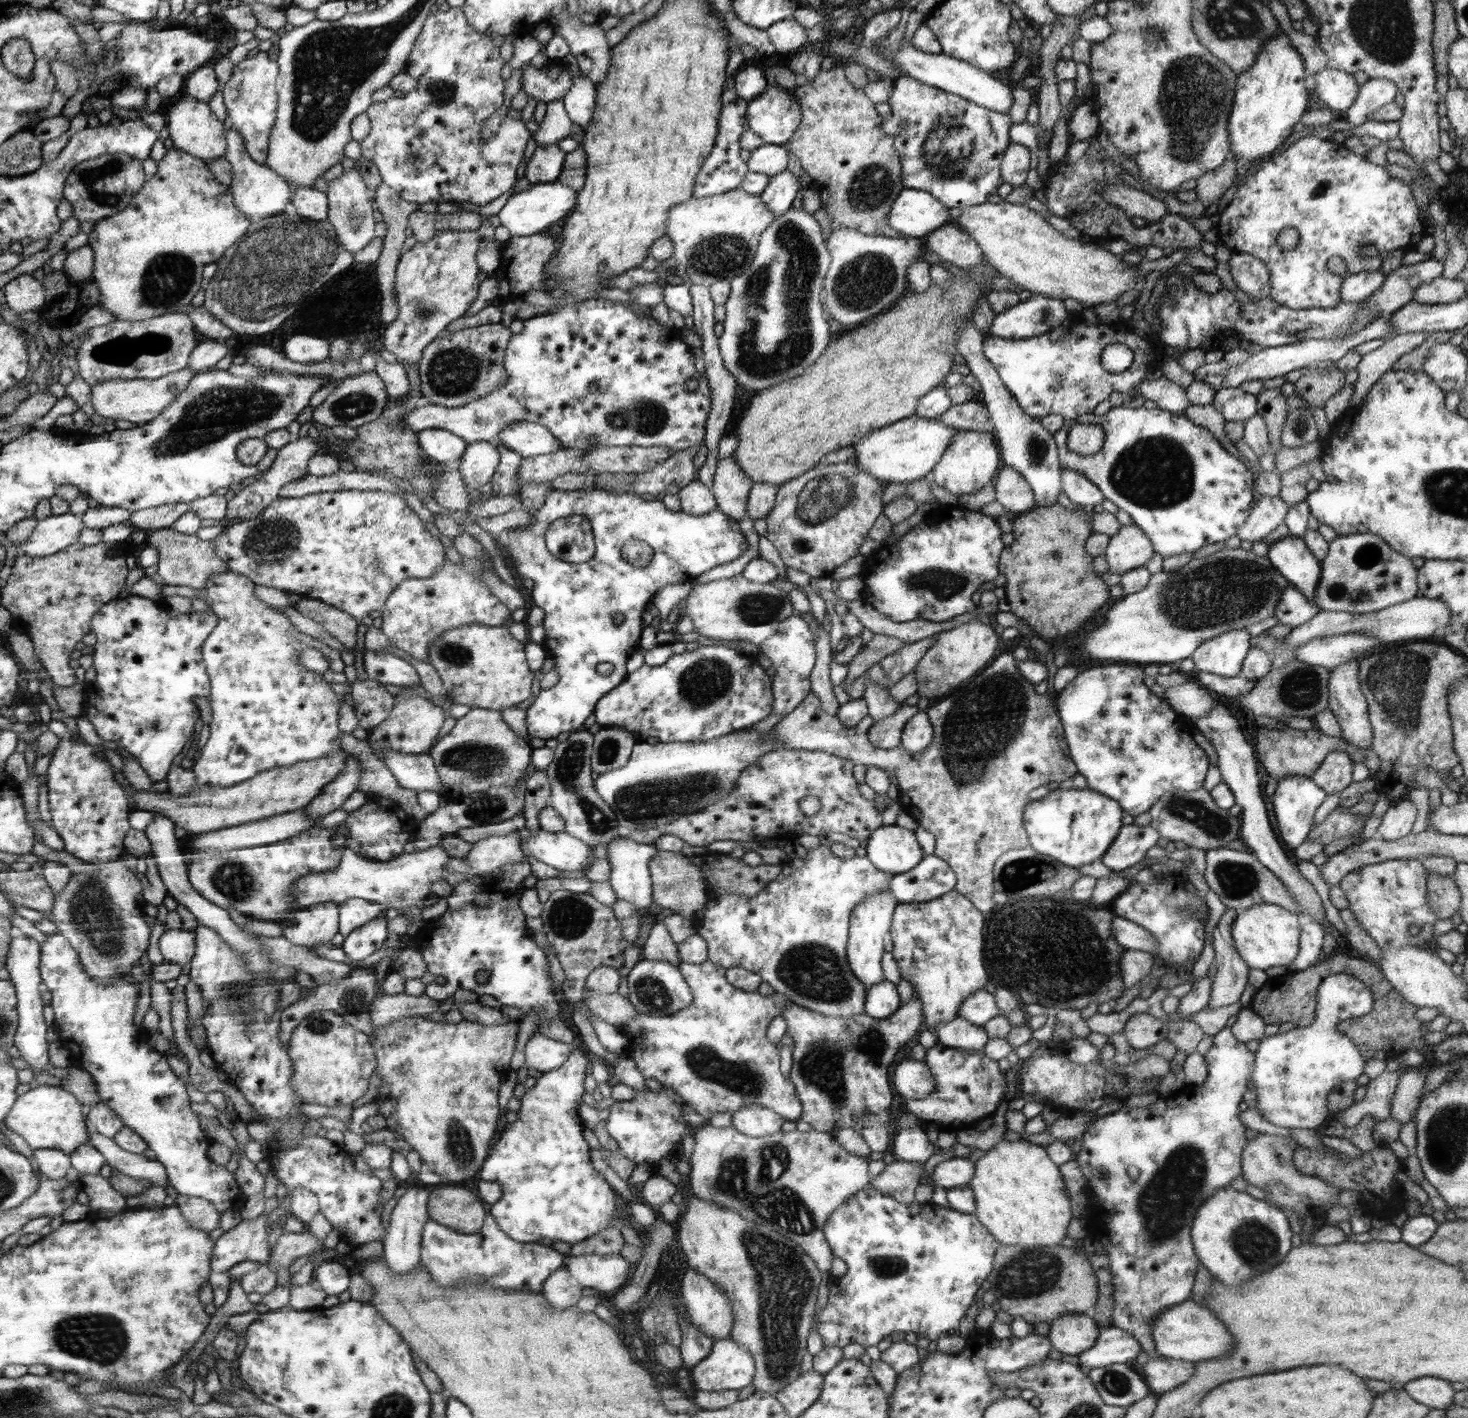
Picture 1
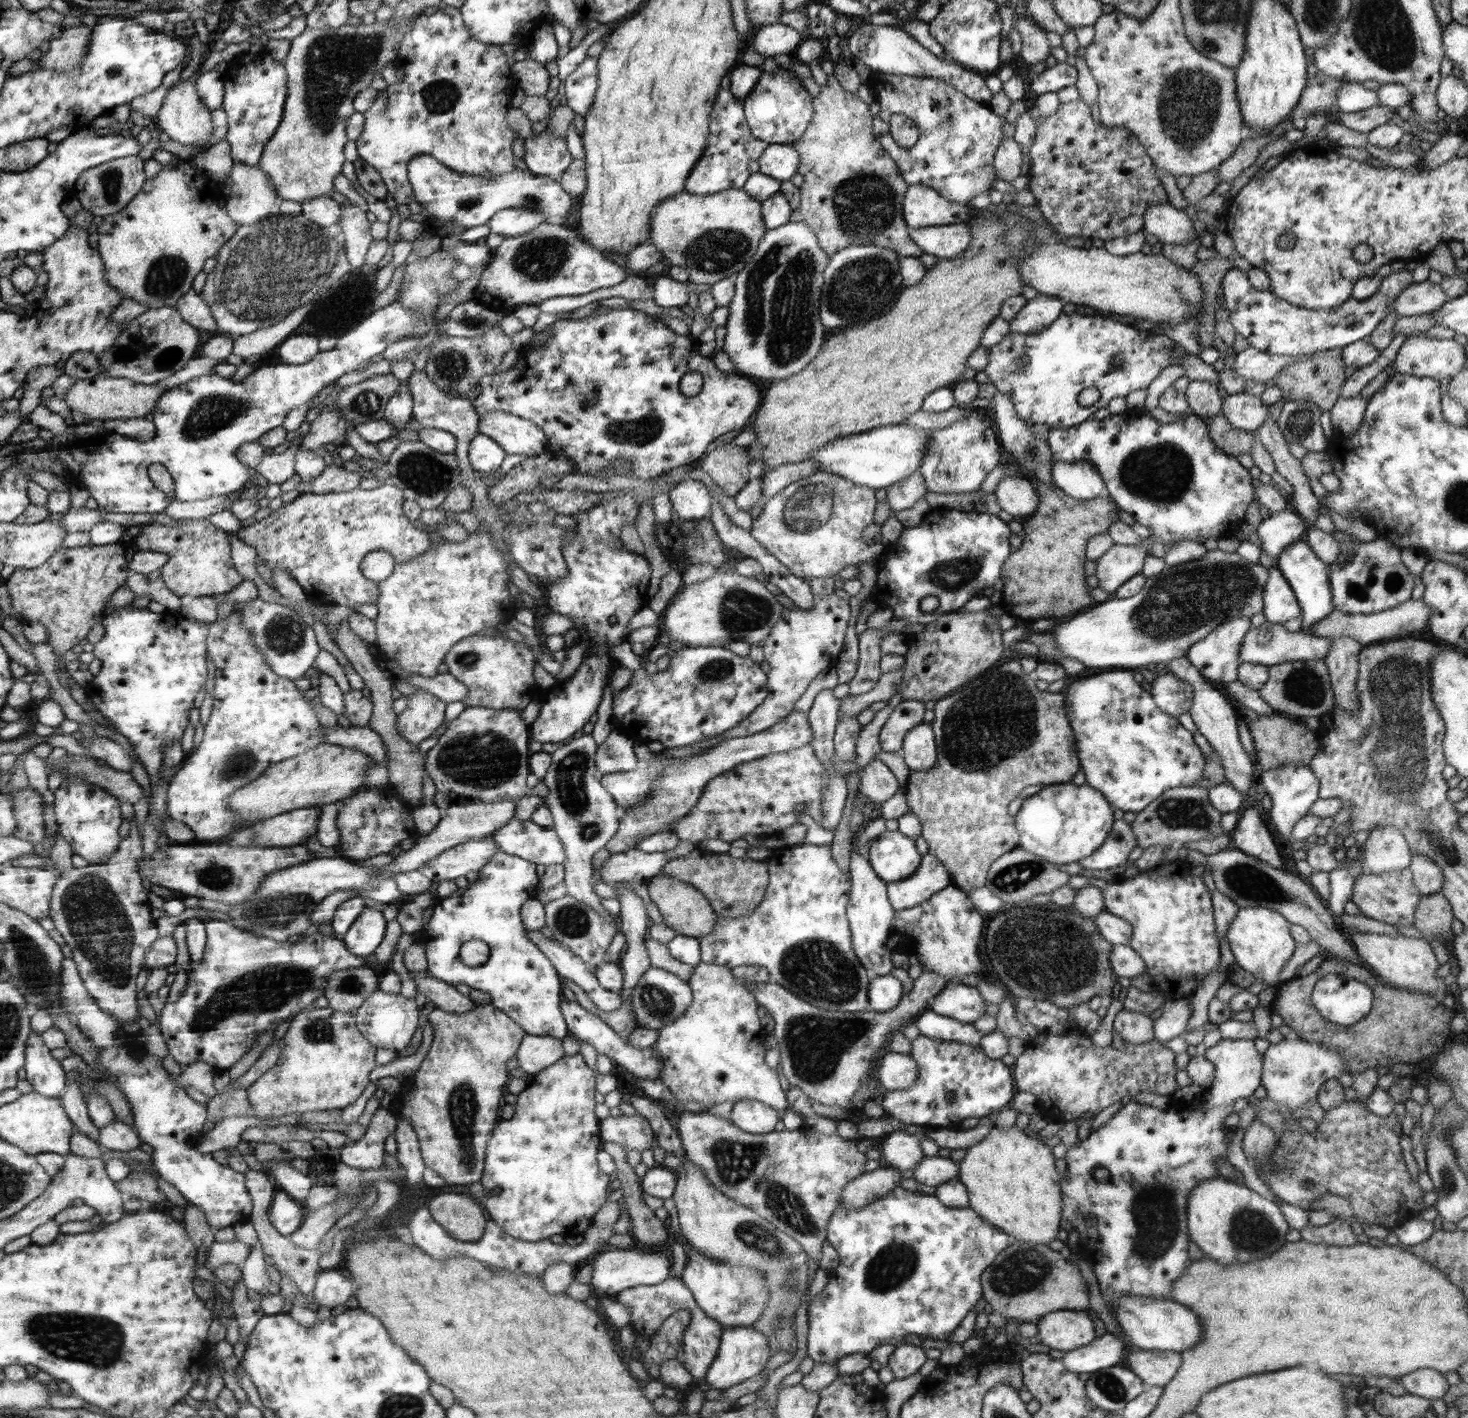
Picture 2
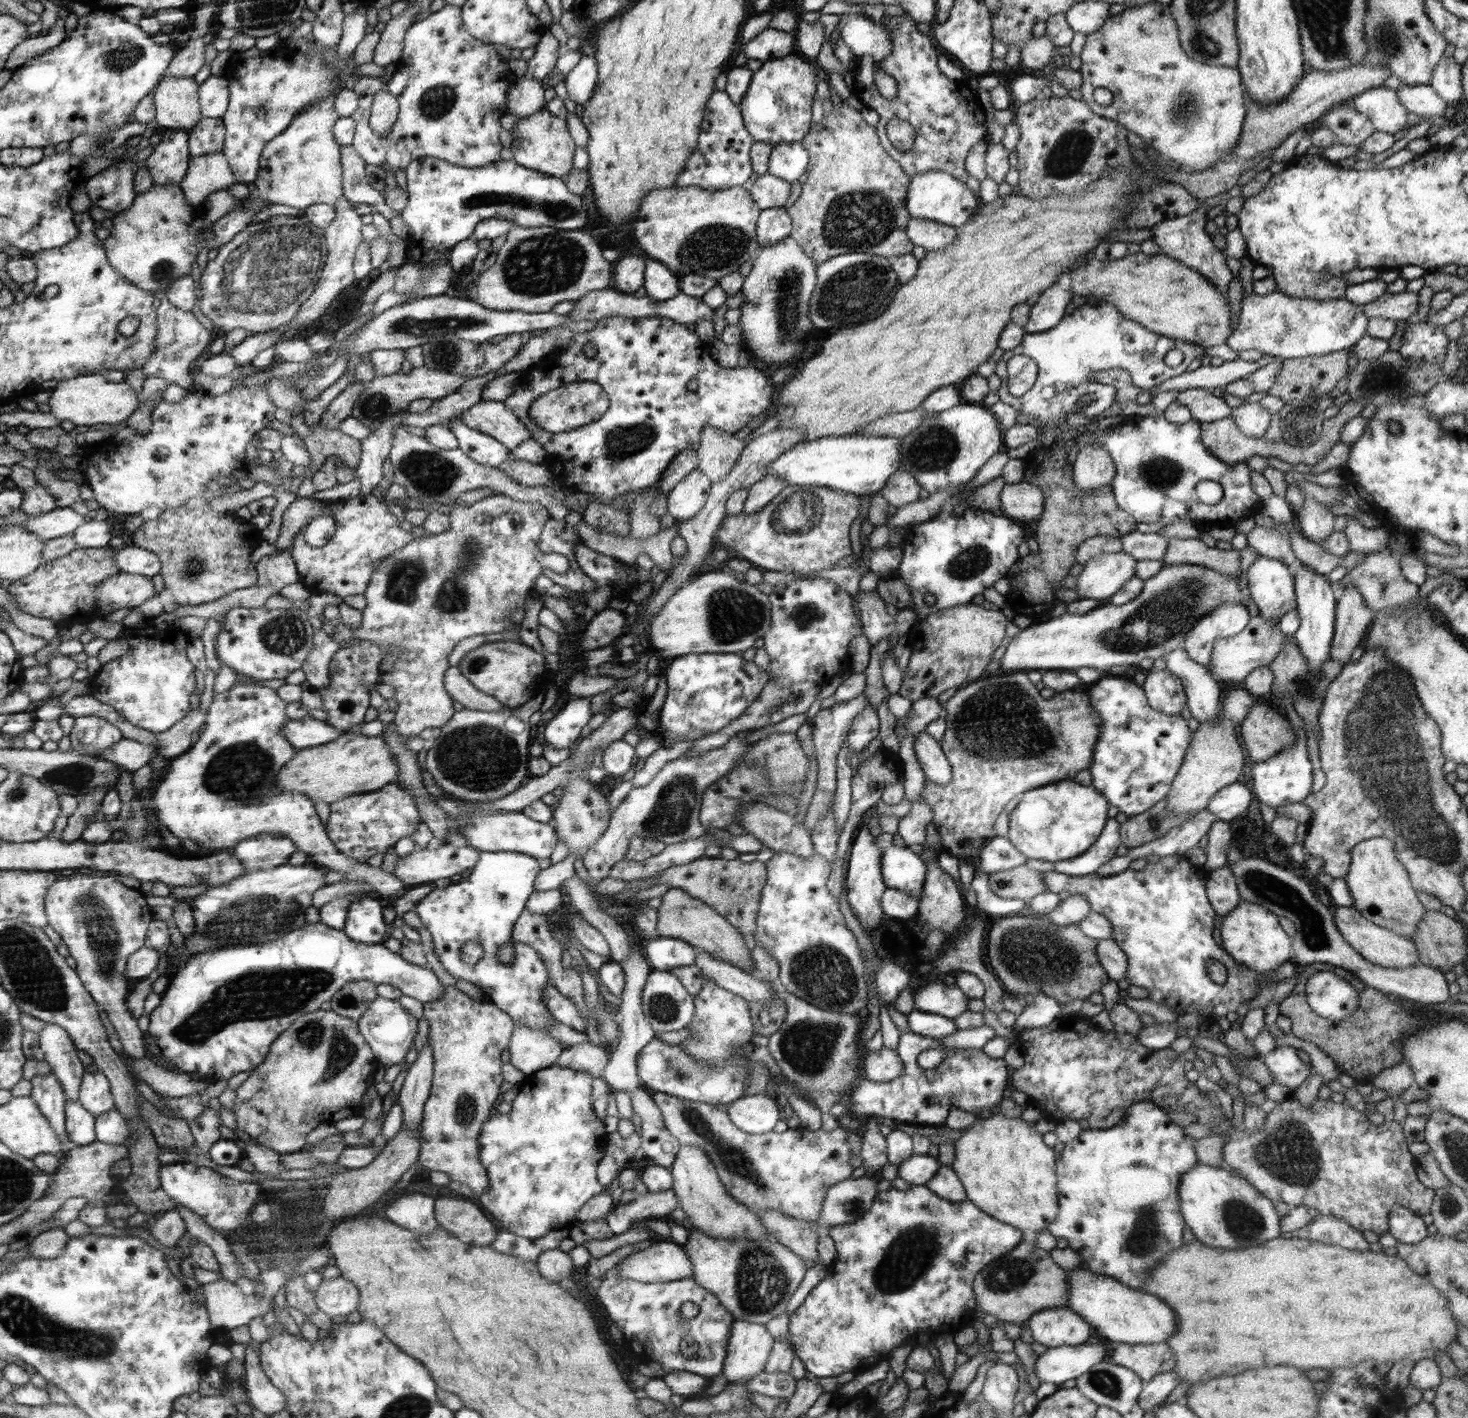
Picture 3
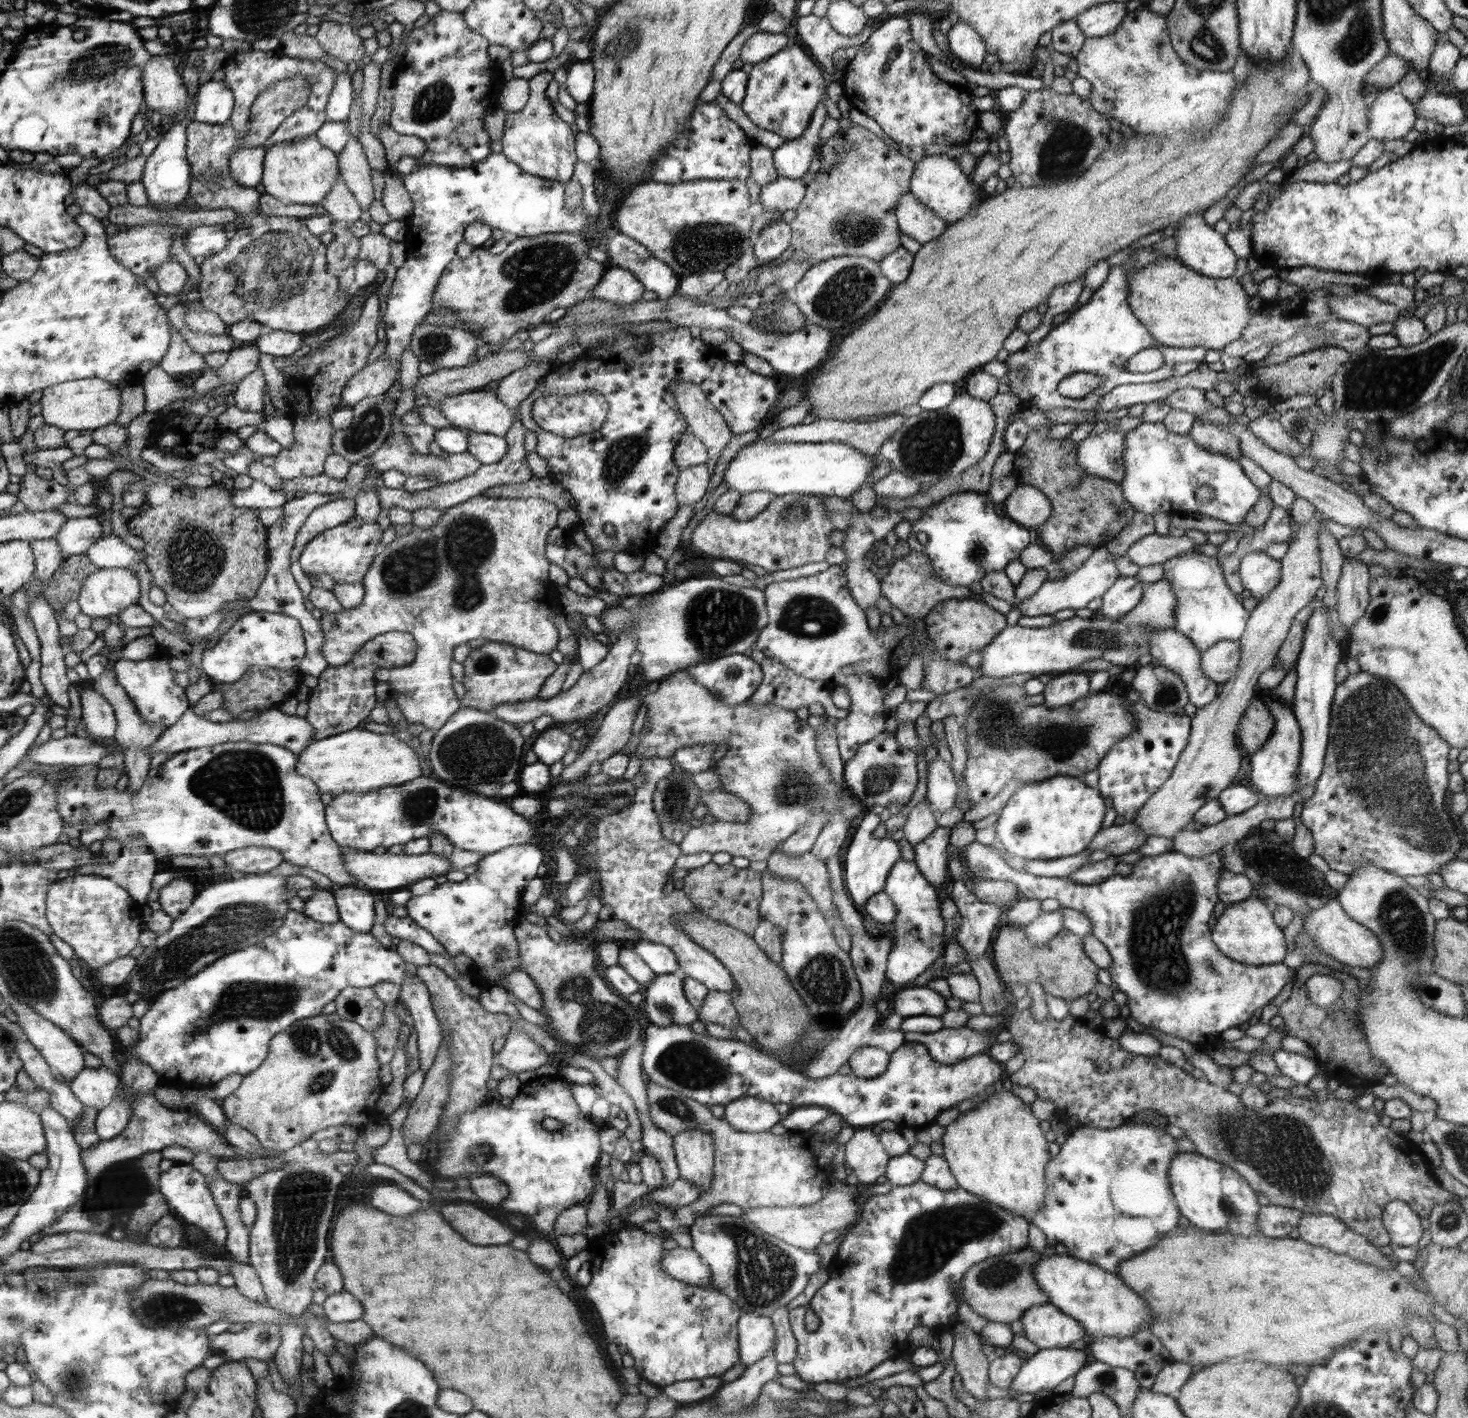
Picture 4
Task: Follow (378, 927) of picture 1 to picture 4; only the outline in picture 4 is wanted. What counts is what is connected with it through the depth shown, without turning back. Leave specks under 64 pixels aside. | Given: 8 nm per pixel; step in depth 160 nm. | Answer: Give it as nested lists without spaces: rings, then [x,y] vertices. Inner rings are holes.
[[[334,887],[340,922],[356,932],[370,932],[374,926],[376,893],[360,887]]]

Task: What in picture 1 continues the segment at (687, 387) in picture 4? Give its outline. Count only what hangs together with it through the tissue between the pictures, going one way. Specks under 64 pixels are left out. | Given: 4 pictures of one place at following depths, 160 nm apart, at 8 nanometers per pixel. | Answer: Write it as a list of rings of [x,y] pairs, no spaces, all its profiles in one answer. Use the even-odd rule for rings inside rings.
[[[733,454],[718,461],[711,489],[718,502],[717,510],[734,521],[745,519],[752,485],[752,479],[738,466]]]

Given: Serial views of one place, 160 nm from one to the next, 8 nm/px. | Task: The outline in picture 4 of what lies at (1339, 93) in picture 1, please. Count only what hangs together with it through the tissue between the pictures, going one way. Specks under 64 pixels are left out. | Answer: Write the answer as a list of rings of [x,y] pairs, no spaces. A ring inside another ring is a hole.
[[[1385,88],[1368,103],[1368,128],[1376,140],[1402,139],[1414,128],[1415,105],[1395,88]]]

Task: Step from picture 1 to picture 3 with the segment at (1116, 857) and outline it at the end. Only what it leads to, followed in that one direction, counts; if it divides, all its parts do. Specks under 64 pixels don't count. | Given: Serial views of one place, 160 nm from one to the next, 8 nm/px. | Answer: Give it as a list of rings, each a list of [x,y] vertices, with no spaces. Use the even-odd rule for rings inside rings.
[[[1110,817],[1096,842],[1086,852],[1054,863],[1053,870],[1070,876],[1095,874],[1101,866],[1116,856],[1116,850],[1122,844],[1120,827],[1121,824],[1114,817]]]

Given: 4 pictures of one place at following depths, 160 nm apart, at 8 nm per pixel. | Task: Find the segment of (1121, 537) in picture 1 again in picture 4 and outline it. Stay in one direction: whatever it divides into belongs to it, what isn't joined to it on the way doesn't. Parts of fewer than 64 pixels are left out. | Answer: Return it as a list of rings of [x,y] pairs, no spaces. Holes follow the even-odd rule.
[[[1105,547],[1098,548],[1076,572],[1067,574],[1064,580],[1045,581],[1036,594],[1020,603],[1016,602],[1020,608],[1021,617],[1034,618],[1040,615],[1052,615],[1058,610],[1066,610],[1066,608],[1076,610],[1086,608],[1090,600],[1103,597],[1104,593],[1118,581],[1118,578],[1121,578],[1114,560],[1113,554]]]

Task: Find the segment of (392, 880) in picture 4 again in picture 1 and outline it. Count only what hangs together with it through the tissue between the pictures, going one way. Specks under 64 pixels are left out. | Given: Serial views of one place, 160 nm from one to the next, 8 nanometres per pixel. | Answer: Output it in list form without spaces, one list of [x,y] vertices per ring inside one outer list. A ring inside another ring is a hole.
[[[490,835],[488,838],[475,842],[466,857],[452,857],[447,863],[447,871],[444,874],[446,878],[446,874],[460,872],[460,874],[467,874],[479,880],[482,873],[519,862],[525,857],[528,856],[523,849],[522,835]]]

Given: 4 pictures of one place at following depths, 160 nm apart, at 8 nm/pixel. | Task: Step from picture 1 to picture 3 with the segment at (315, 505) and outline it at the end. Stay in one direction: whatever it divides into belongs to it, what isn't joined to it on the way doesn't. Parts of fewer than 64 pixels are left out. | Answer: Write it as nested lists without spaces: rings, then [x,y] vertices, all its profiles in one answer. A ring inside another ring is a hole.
[[[392,483],[385,490],[382,500],[370,493],[332,503],[328,513],[335,519],[336,527],[335,536],[330,542],[320,548],[314,548],[306,543],[304,532],[300,532],[290,548],[303,586],[309,589],[311,594],[324,587],[342,599],[353,594],[363,595],[371,585],[371,575],[375,571],[376,564],[404,549],[417,538],[411,532],[404,532],[400,528],[400,520],[390,512],[386,504],[386,502],[396,504],[396,498],[405,499],[406,493],[403,486]]]

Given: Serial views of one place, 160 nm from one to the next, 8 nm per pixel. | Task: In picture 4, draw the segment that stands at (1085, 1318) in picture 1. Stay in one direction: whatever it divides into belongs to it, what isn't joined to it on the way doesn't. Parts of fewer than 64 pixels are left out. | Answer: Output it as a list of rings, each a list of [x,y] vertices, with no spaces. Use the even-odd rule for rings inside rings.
[[[1050,1302],[1032,1305],[1022,1315],[1021,1322],[1026,1338],[1040,1349],[1064,1348],[1081,1338],[1088,1339],[1078,1320],[1064,1314]]]

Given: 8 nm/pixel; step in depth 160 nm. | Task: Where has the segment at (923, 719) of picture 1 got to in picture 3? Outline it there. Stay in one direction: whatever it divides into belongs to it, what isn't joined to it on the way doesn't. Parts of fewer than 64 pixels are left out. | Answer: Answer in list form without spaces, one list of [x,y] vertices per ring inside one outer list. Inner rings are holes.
[[[925,730],[913,738],[914,754],[924,771],[925,778],[936,786],[946,786],[952,780],[952,769],[940,742]]]

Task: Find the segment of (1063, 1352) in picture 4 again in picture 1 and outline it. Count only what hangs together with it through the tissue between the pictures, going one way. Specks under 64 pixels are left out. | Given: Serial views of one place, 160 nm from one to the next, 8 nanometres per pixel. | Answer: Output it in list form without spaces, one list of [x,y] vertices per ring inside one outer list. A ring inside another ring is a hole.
[[[1114,1326],[1099,1327],[1099,1335],[1093,1347],[1078,1354],[1078,1357],[1080,1366],[1102,1368],[1110,1364],[1130,1362],[1141,1351],[1141,1344],[1132,1333]]]

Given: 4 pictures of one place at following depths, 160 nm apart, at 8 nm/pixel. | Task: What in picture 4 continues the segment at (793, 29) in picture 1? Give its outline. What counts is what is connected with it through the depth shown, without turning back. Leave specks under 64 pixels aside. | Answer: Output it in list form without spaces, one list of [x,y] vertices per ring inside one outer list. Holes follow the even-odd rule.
[[[757,31],[744,40],[739,59],[743,63],[754,65],[763,63],[764,60],[771,59],[773,55],[783,51],[792,42],[792,38],[784,33],[772,34]]]

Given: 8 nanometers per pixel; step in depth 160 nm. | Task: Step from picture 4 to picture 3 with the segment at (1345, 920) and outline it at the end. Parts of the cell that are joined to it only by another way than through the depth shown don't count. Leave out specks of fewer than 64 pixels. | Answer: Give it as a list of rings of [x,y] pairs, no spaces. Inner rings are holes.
[[[1332,906],[1333,919],[1336,928],[1348,941],[1348,944],[1361,954],[1368,962],[1384,968],[1402,969],[1420,964],[1420,955],[1413,941],[1398,936],[1395,932],[1374,924],[1371,920],[1364,918],[1361,912],[1348,906]]]

